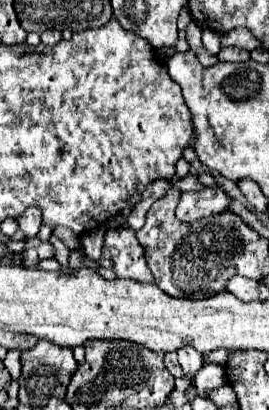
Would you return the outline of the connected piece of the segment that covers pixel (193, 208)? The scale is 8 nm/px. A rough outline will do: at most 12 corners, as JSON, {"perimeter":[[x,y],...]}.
{"perimeter":[[222,188],[182,192],[176,206],[180,222],[228,210]]}

